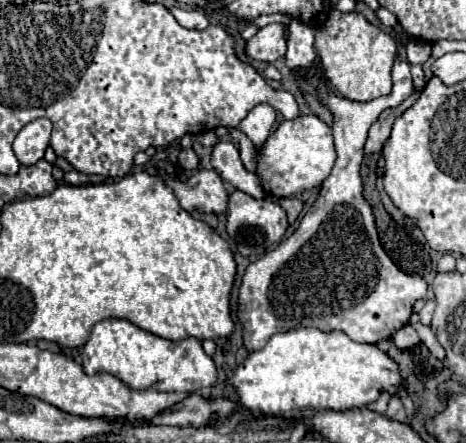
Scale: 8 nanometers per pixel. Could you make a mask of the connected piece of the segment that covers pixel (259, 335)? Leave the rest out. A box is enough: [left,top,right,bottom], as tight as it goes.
[237,19,427,353]

